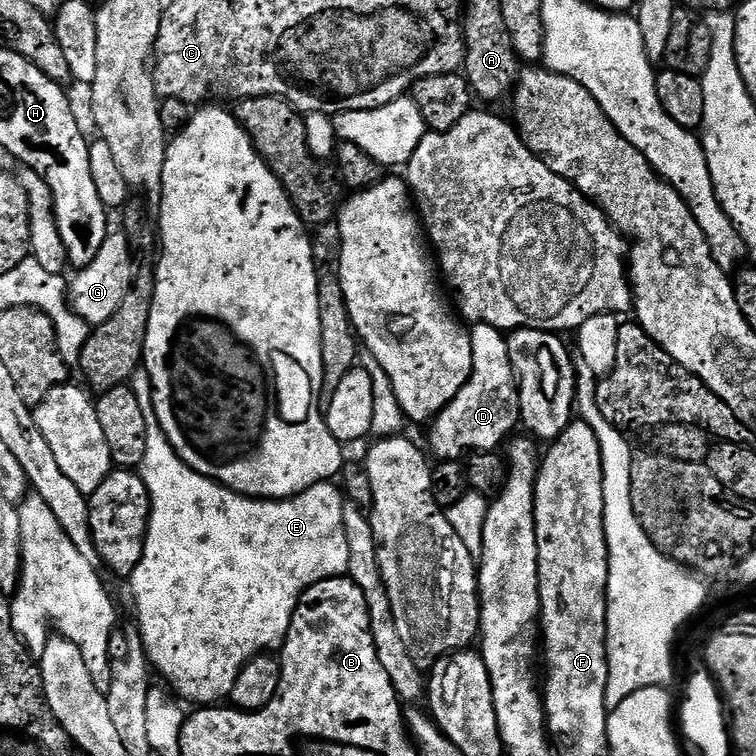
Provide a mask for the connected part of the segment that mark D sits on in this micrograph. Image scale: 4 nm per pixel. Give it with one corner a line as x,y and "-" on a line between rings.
477,324
472,333
472,377
431,421
427,447
437,461
459,461
473,452
494,452
513,435
520,419
520,386
510,362
508,336
494,326

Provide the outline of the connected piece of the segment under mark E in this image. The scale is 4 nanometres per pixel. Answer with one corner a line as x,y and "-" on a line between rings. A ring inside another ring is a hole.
149,446
139,474
146,482
146,490
152,499
152,513
148,519
148,533
144,539
142,562
138,562
134,574
130,577
130,584
140,588
141,594
144,595
144,621
139,621
138,627
140,637
144,639
144,648
148,651
148,663
157,673
160,671
172,683
171,691
181,701
189,700
192,706
219,705
231,697
234,682
238,682
238,674
254,657
271,653
283,645
285,638
288,637
296,603
300,601
302,593
318,582
347,573
350,549
346,547
344,533
345,497
335,483
329,482
310,486
310,490
291,496
289,500
256,500
253,496
232,492
229,488
221,486
217,480
198,474
190,466
186,466
186,462
182,462
182,458
173,448
167,446
161,448

